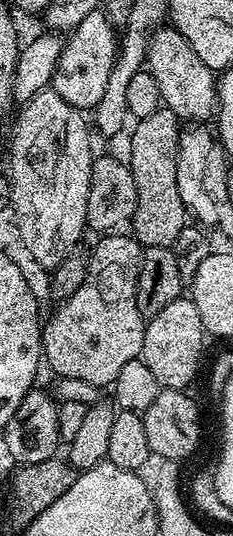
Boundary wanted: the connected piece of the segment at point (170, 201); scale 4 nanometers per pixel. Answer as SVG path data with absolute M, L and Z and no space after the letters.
M162 105L157 112L138 119L134 125L129 165L133 172L133 181L137 184L137 208L129 226L134 238L142 247L174 247L177 236L181 236L181 228L189 222L188 210L183 206L177 188L177 156L181 120L168 106Z

